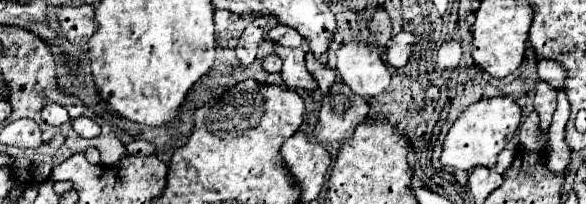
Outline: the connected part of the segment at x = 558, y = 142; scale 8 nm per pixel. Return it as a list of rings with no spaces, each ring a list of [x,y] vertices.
[[[558,90],[558,108],[554,112],[554,118],[548,130],[550,142],[548,142],[548,158],[546,158],[546,164],[554,174],[562,174],[570,162],[570,150],[566,148],[566,142],[564,142],[564,126],[568,122],[568,116],[570,116],[570,106],[568,106],[566,92]]]

